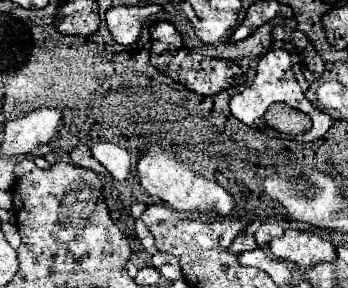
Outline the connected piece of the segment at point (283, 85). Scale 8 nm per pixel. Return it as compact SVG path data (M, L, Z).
M269 50L259 62L257 62L257 74L255 80L249 88L245 88L241 94L233 96L229 102L229 110L231 114L241 120L243 124L251 126L251 128L267 128L263 124L263 112L267 110L269 104L273 102L285 102L287 106L297 106L299 100L303 100L303 92L291 72L291 60L289 54L285 50Z

